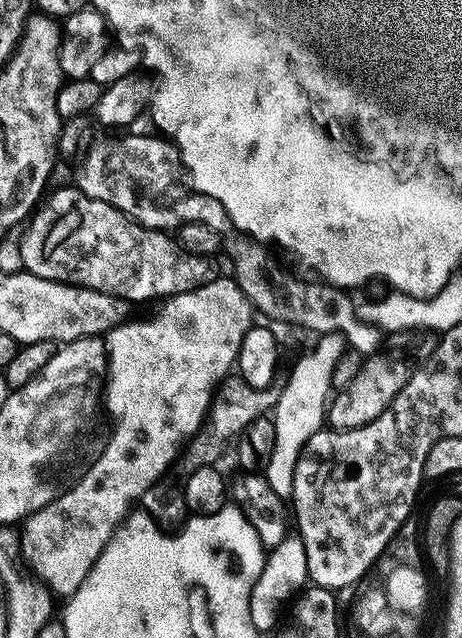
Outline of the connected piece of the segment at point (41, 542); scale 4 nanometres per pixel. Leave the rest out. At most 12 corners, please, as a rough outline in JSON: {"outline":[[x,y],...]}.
{"outline":[[235,278],[106,336],[92,466],[23,520],[70,597],[205,422],[254,325]]}

